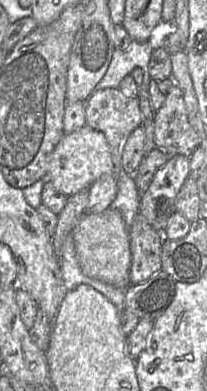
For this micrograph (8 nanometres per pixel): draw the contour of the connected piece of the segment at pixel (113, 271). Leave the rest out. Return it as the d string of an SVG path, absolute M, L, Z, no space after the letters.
M108 208L100 213L85 213L74 227L72 235L77 261L86 276L120 289L127 289L131 285L130 227L120 211Z

